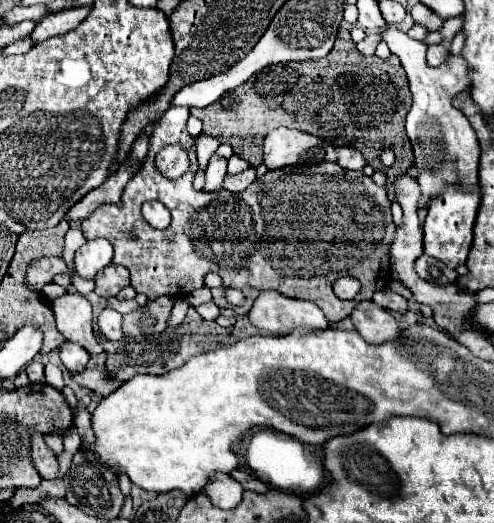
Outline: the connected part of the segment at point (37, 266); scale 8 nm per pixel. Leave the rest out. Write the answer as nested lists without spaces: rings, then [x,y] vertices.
[[[39,257],[39,259],[29,263],[29,267],[25,271],[25,283],[31,291],[41,291],[43,285],[51,283],[53,277],[61,271],[71,273],[67,269],[67,265],[63,263],[63,259],[59,259],[59,257]]]

